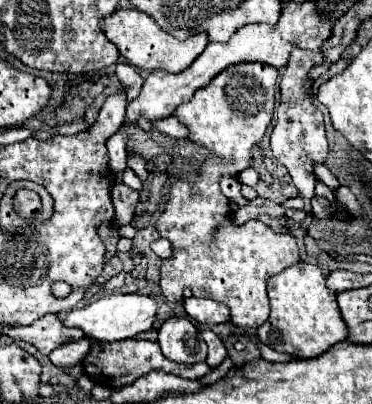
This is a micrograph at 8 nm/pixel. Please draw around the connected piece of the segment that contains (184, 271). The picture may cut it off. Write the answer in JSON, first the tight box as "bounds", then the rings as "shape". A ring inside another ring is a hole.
{"bounds":[156,64,298,328],"shape":[[[236,64],[226,72],[220,72],[206,88],[198,90],[196,96],[180,104],[174,116],[188,128],[186,140],[200,146],[208,156],[200,162],[200,172],[194,180],[184,182],[182,178],[170,178],[166,208],[156,220],[156,230],[160,236],[172,242],[172,256],[166,258],[160,266],[160,296],[170,306],[172,316],[182,316],[182,290],[190,288],[198,298],[210,298],[214,302],[226,304],[230,308],[230,324],[240,328],[260,328],[268,320],[268,296],[266,296],[266,278],[270,274],[282,272],[290,264],[296,264],[298,246],[294,236],[274,232],[268,224],[260,220],[248,220],[244,224],[234,224],[230,202],[220,190],[222,176],[238,176],[244,168],[252,166],[250,150],[258,144],[272,120],[274,112],[274,84],[278,70],[266,64]]]}

